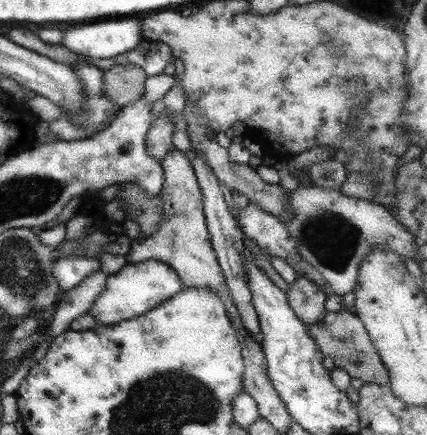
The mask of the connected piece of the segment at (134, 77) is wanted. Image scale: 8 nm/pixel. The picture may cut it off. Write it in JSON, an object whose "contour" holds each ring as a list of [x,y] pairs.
{"contour":[[[133,63],[111,67],[104,71],[106,97],[121,108],[130,105],[145,94],[147,79],[145,71]]]}

